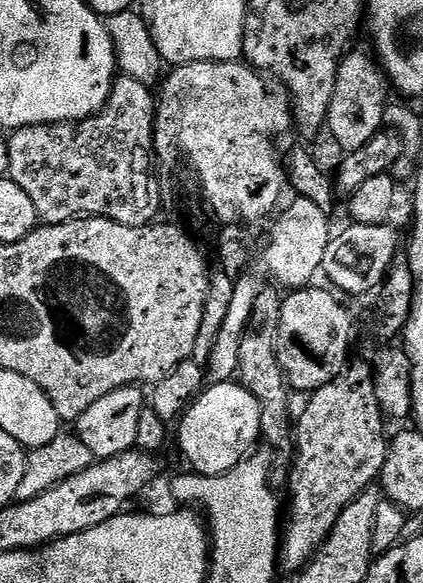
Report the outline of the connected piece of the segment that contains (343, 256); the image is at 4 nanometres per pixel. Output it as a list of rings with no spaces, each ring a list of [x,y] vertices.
[[[352,223],[341,234],[336,233],[330,239],[327,251],[323,254],[320,271],[335,286],[334,289],[340,293],[357,296],[373,289],[376,291],[384,283],[386,274],[400,249],[399,234],[392,226]]]

